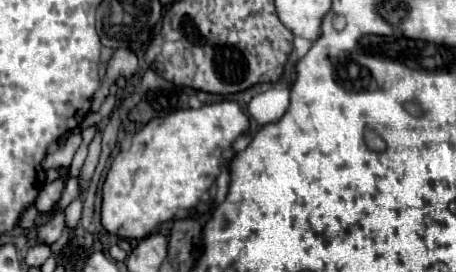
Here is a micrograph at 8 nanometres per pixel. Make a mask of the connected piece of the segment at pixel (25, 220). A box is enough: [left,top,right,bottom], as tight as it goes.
[18,205,40,229]

